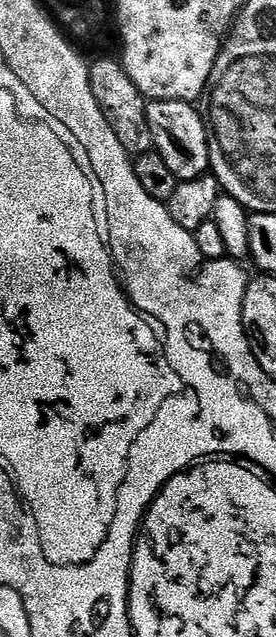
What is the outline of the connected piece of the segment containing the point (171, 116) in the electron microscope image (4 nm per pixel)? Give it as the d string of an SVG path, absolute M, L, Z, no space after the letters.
M156 99L147 102L148 129L152 133L153 150L158 153L178 181L200 178L210 171L211 136L203 112L185 99Z

